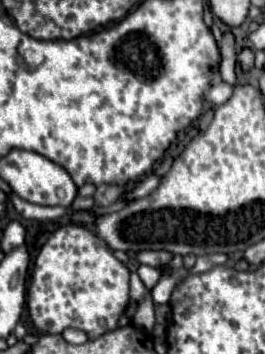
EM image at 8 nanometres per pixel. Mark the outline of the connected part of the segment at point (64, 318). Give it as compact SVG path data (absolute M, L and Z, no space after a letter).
M66 224L52 232L40 248L26 298L38 332L62 334L66 328L76 328L98 338L118 326L118 318L130 302L130 270L90 230Z

